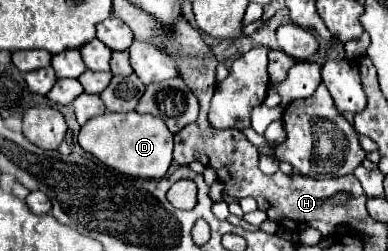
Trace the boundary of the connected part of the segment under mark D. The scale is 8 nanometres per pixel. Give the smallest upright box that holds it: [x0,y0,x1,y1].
[79,112,173,180]

